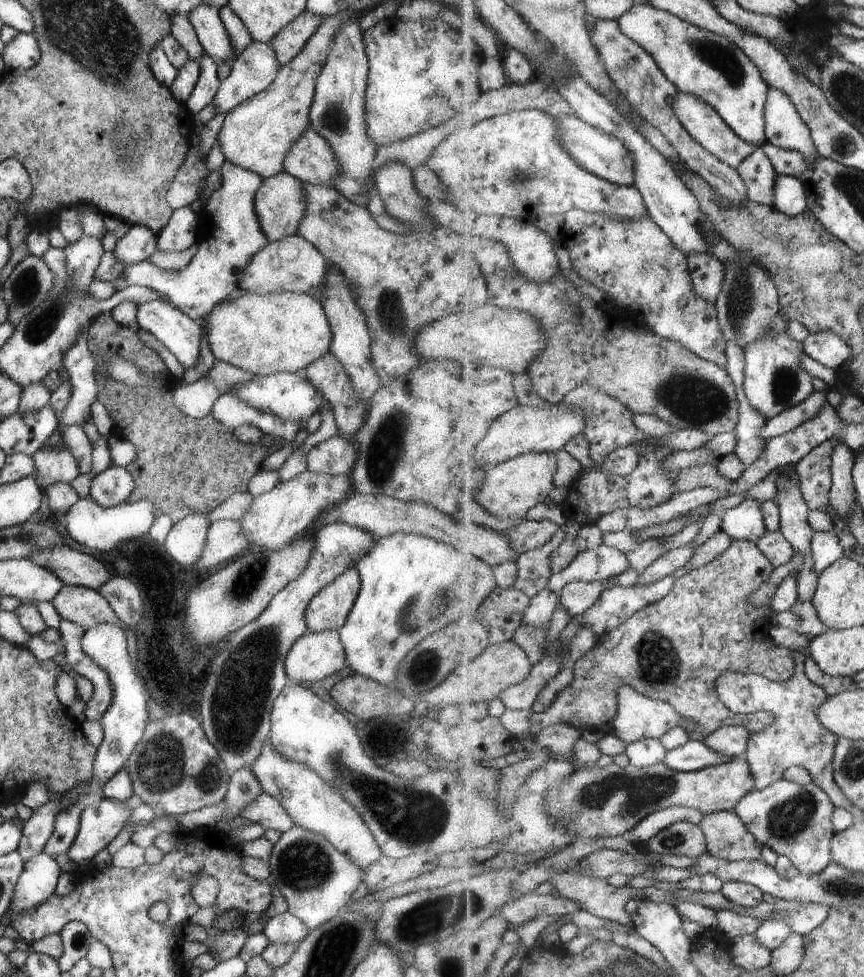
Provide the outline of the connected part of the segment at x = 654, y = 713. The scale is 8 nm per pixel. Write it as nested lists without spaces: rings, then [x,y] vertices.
[[[625,685],[620,688],[618,704],[618,713],[612,722],[614,729],[611,734],[619,737],[627,745],[643,739],[660,739],[664,734],[677,727],[685,729],[688,733],[696,732],[696,724],[691,719],[686,719],[679,714],[669,703],[657,699],[651,700],[637,692],[632,686]]]

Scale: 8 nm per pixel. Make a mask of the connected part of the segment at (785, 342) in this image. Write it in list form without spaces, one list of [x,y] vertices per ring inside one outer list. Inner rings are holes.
[[[779,312],[762,337],[745,348],[744,389],[751,406],[767,419],[805,402],[817,390],[817,381],[803,367],[803,344],[787,334],[788,319]]]

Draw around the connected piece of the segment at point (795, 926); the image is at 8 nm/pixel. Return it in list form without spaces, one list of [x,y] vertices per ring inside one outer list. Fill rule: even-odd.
[[[777,900],[777,908],[773,918],[786,922],[795,933],[805,936],[811,934],[818,926],[821,926],[829,916],[831,908],[827,905],[806,905]]]

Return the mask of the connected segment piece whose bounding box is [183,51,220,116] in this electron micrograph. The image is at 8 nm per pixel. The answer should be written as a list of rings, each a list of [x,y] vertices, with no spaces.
[[[203,51],[202,57],[197,62],[199,65],[197,82],[183,103],[191,116],[212,102],[220,83],[216,75],[217,66],[207,53]]]

